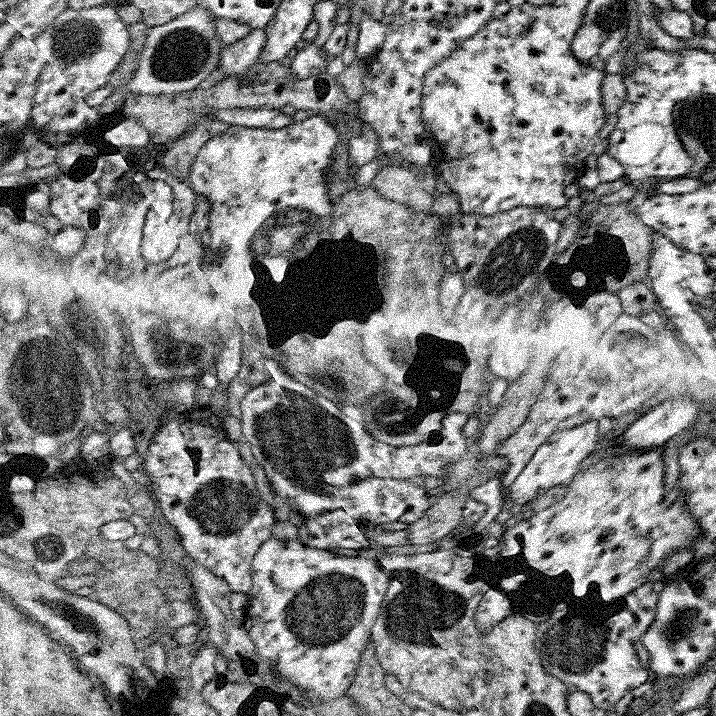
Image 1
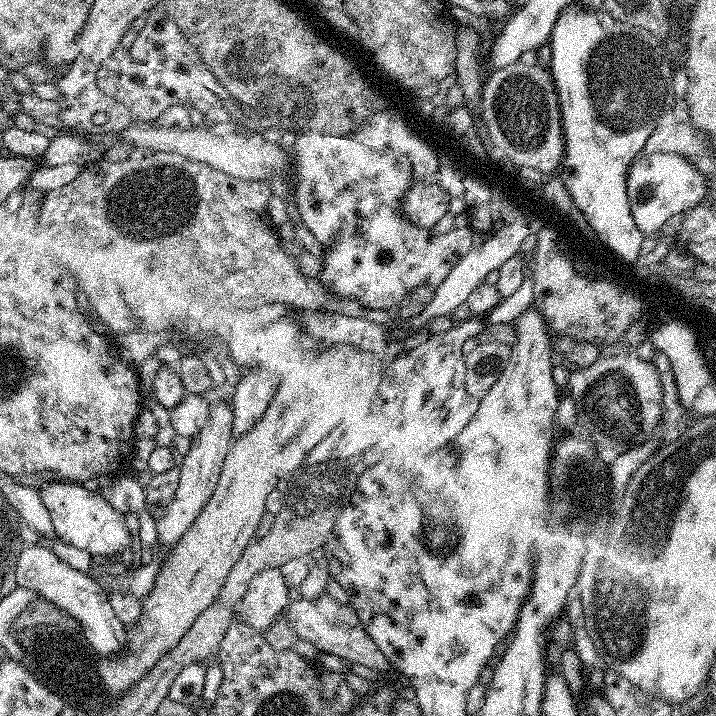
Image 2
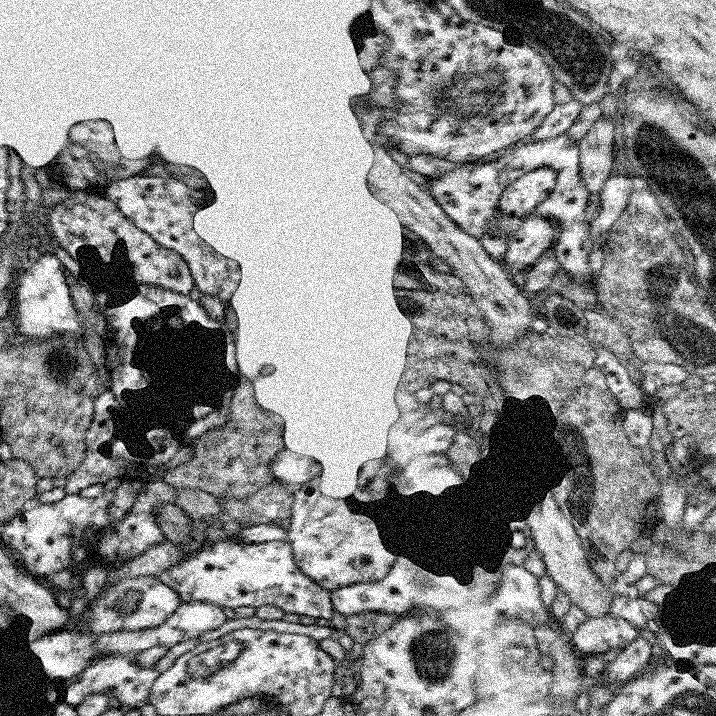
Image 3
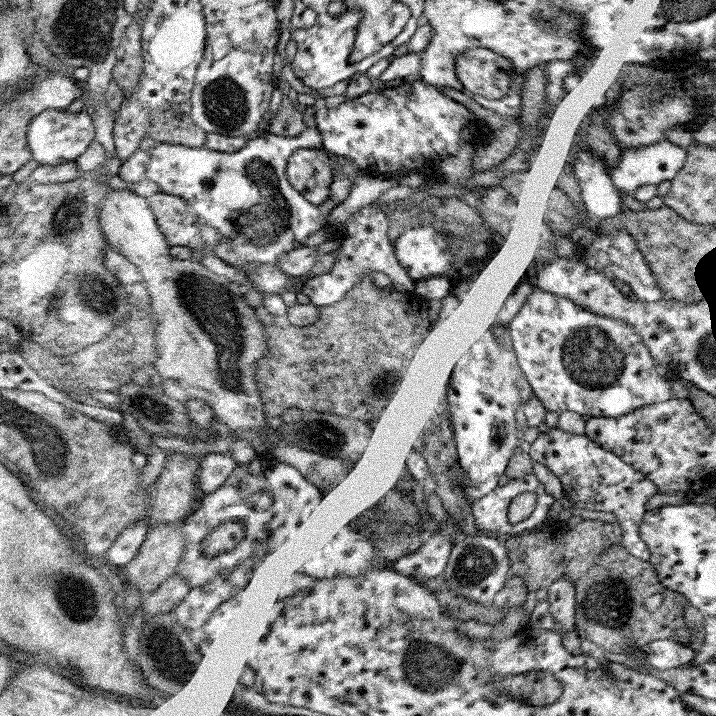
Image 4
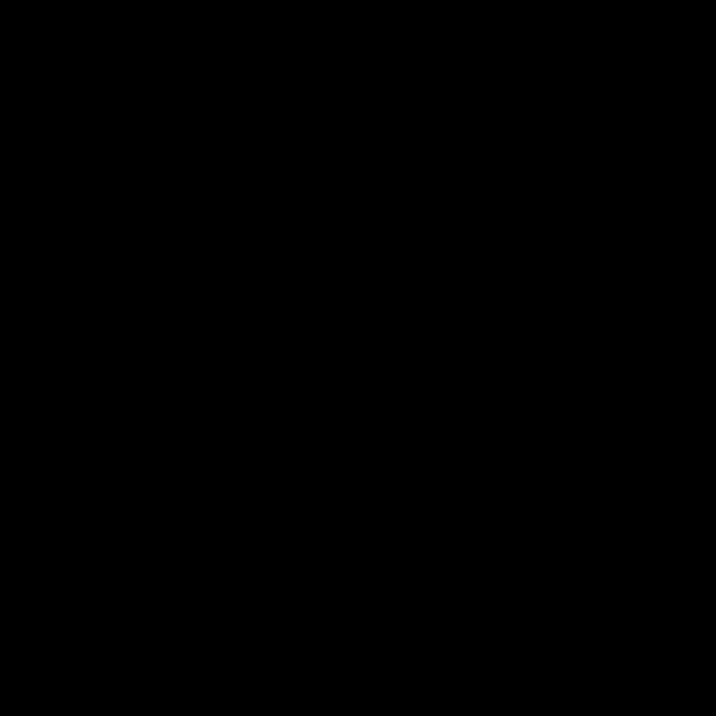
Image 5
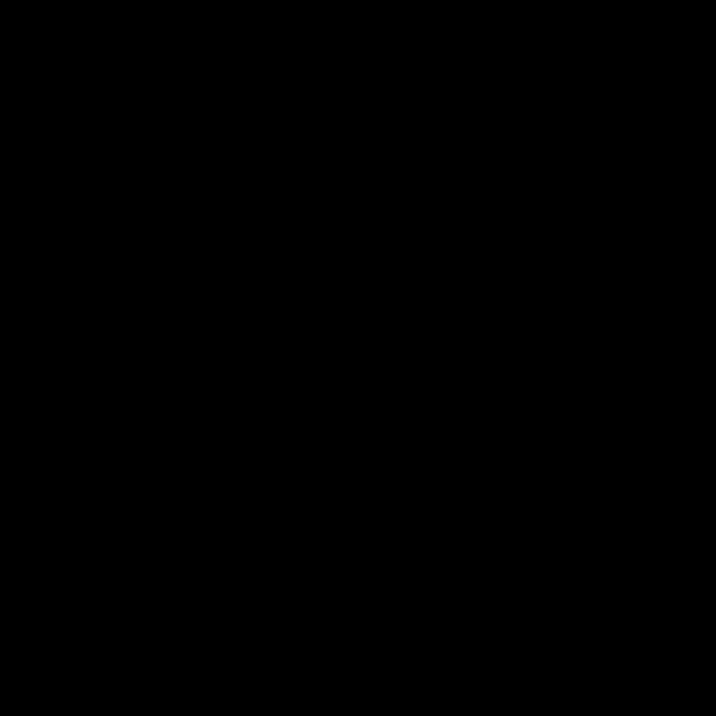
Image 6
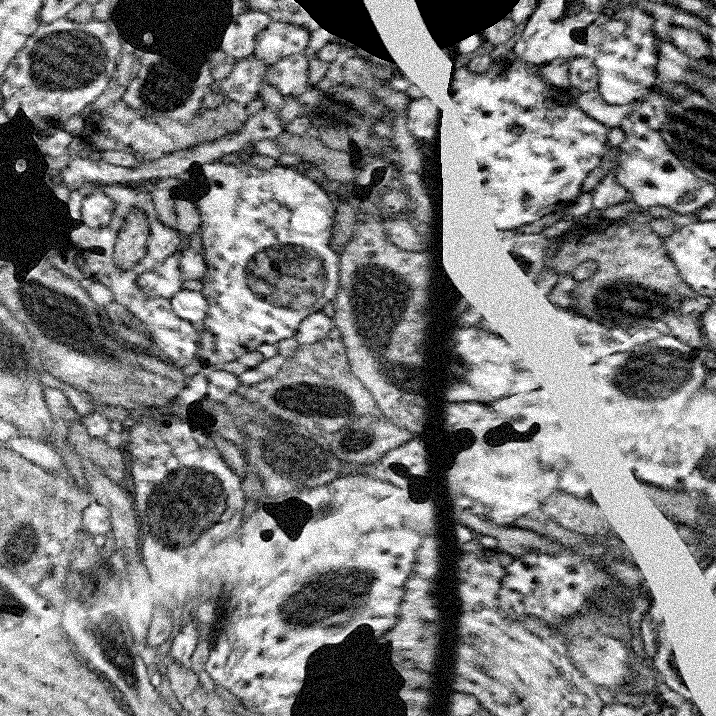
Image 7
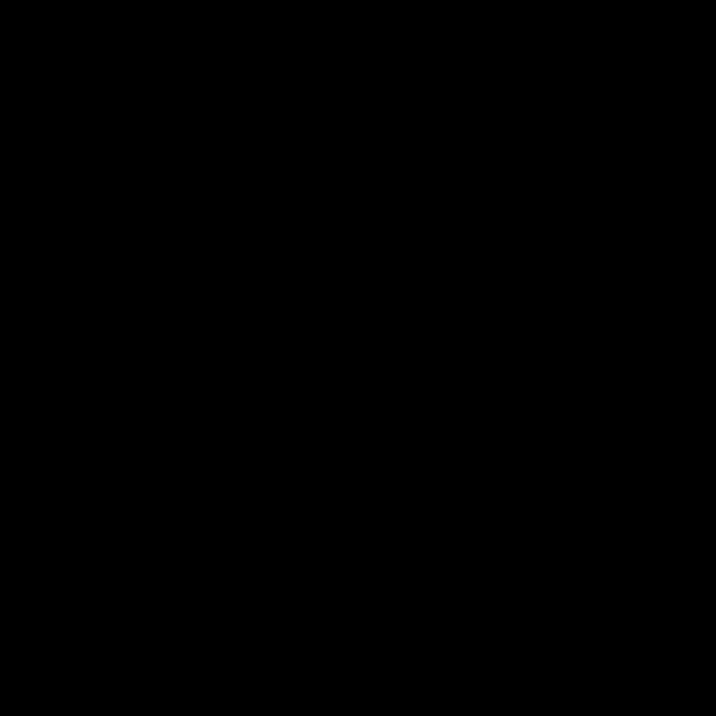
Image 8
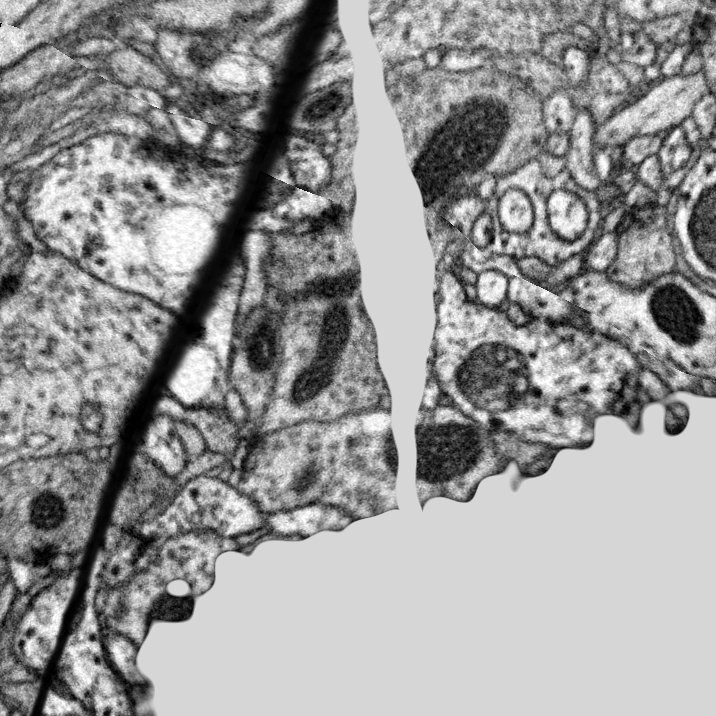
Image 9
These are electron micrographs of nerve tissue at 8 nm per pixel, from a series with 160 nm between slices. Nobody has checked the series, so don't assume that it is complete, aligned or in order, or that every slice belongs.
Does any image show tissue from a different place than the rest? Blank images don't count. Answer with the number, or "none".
2

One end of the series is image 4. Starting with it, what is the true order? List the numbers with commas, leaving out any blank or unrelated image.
4, 3, 9, 7, 1

